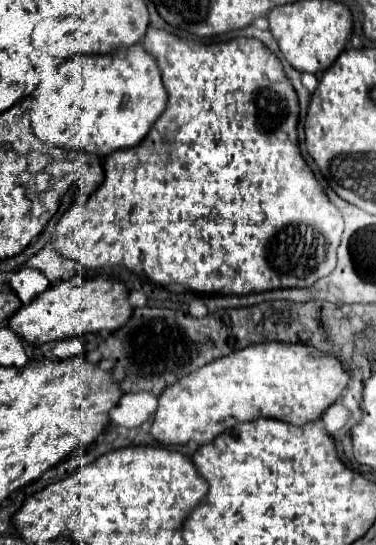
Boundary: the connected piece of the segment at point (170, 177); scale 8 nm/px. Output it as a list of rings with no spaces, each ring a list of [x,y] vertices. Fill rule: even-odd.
[[[149,28],[143,38],[143,48],[157,60],[157,66],[163,76],[165,90],[169,94],[167,108],[153,124],[151,132],[143,138],[143,142],[135,148],[113,152],[105,158],[105,180],[103,184],[89,196],[85,204],[71,206],[59,220],[53,246],[59,254],[75,260],[81,266],[99,270],[99,268],[127,268],[143,282],[155,286],[171,286],[181,284],[199,294],[219,294],[219,296],[245,296],[253,292],[267,292],[273,288],[309,288],[319,278],[327,276],[335,268],[335,252],[343,232],[341,212],[327,200],[321,184],[315,180],[311,168],[305,164],[303,156],[297,148],[297,118],[299,118],[299,102],[297,94],[291,88],[289,80],[283,74],[279,60],[271,54],[267,46],[263,46],[255,38],[235,38],[231,42],[221,44],[201,44],[189,42],[165,30]]]

